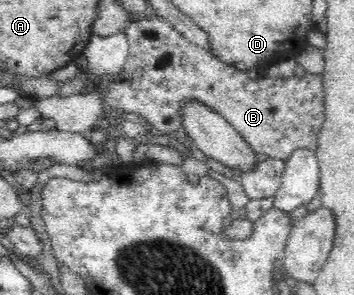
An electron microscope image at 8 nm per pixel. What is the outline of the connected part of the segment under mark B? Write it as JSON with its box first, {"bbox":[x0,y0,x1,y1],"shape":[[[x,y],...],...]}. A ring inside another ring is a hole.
{"bbox":[103,16,325,161],"shape":[[[159,16],[144,17],[140,22],[131,22],[124,28],[124,36],[129,45],[127,62],[120,70],[119,76],[103,84],[103,99],[111,109],[142,116],[147,120],[147,124],[152,126],[150,131],[159,136],[165,132],[183,130],[182,106],[189,99],[195,99],[225,117],[255,152],[267,154],[268,158],[286,161],[299,148],[315,152],[318,134],[324,122],[325,94],[321,75],[306,73],[303,78],[294,75],[284,80],[265,76],[251,80],[246,72],[229,66],[204,48],[189,42],[183,34],[179,33],[179,30]]]}

